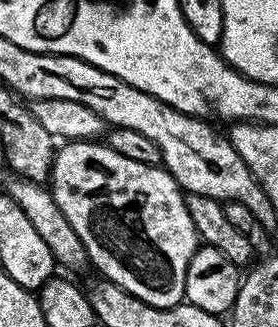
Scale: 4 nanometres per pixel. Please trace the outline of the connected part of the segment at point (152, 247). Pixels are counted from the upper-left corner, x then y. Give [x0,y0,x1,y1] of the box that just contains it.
[47,139,201,309]

